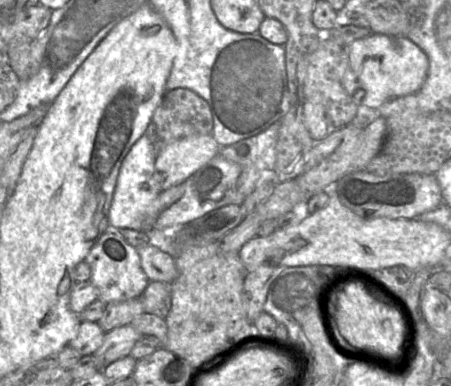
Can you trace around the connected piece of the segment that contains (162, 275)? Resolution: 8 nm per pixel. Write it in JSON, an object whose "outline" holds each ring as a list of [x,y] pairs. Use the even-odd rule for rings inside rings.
{"outline":[[[147,243],[138,249],[141,266],[150,281],[172,283],[178,276],[175,258],[160,248]]]}

